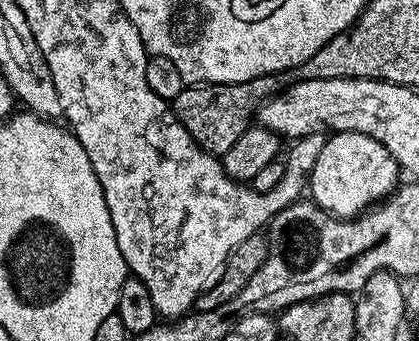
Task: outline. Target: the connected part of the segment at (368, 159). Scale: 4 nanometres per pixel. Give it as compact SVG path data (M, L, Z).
M360 132L331 133L326 142L320 148L320 156L316 156L316 164L310 173L308 194L313 202L333 214L335 218L356 218L359 214L370 209L371 206L383 201L386 195L391 193L399 185L400 167L394 157L372 136Z

